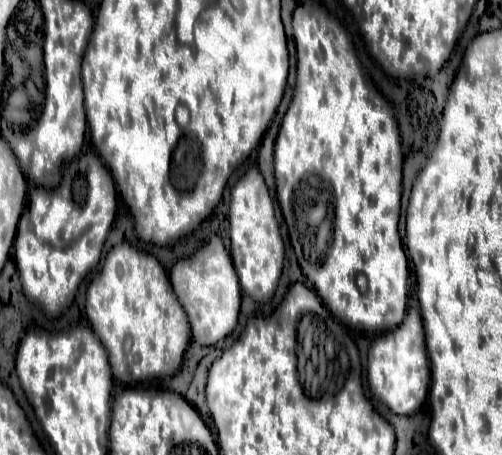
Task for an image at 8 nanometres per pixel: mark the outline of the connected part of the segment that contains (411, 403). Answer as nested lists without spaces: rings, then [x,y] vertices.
[[[410,308],[402,326],[376,338],[368,352],[368,386],[376,400],[386,404],[394,414],[410,416],[426,400],[430,384],[430,366],[426,358],[426,342],[422,334],[422,318]]]

